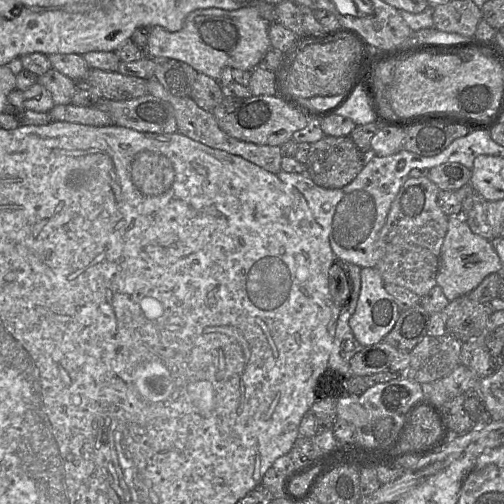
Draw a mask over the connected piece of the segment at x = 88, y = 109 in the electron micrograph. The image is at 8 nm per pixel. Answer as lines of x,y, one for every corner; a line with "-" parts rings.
55,105
48,113
51,121
93,126
107,126
112,124
110,116
97,106

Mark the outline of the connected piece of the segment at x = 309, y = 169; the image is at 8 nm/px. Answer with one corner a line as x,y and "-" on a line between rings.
350,135
348,136
327,136
317,142
310,144
310,149
308,152
308,159
305,163
305,174
317,185
325,189
339,189
350,182
352,182
357,175
360,173
364,167
368,155
372,154
371,152
363,152
360,150
356,144
351,139

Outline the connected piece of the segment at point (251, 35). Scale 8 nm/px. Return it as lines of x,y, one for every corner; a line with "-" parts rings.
253,5
237,10
198,9
188,14
177,32
169,32
159,25
151,27
147,54
150,58
166,57
185,62
213,79
218,78
225,67
252,71
271,48
269,26

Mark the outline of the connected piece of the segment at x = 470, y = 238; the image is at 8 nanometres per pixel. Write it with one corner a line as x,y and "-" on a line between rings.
448,216
448,229
439,256
436,282
451,301
467,295
491,273
499,273
501,260
490,240
471,231
463,216

